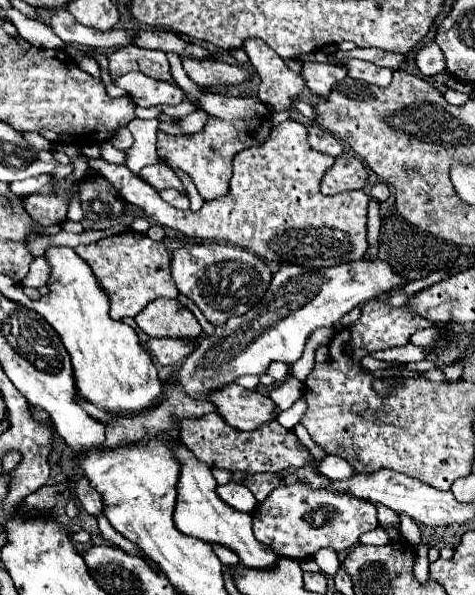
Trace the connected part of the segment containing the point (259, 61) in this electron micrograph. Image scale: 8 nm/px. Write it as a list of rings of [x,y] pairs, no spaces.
[[[245,39],[243,51],[261,77],[259,99],[277,113],[291,109],[291,99],[297,97],[305,87],[303,77],[287,69],[283,59],[279,59],[279,55],[271,51],[269,45],[261,43],[261,39]]]

